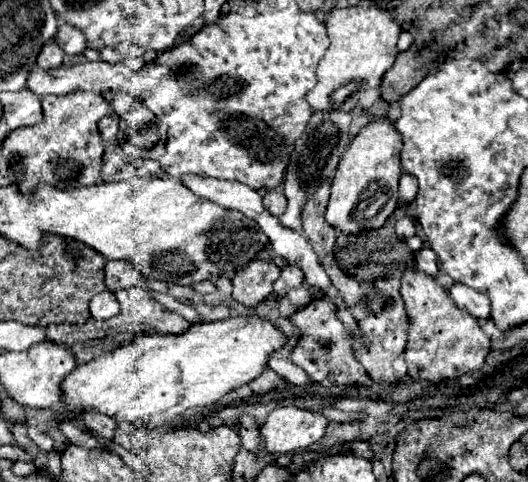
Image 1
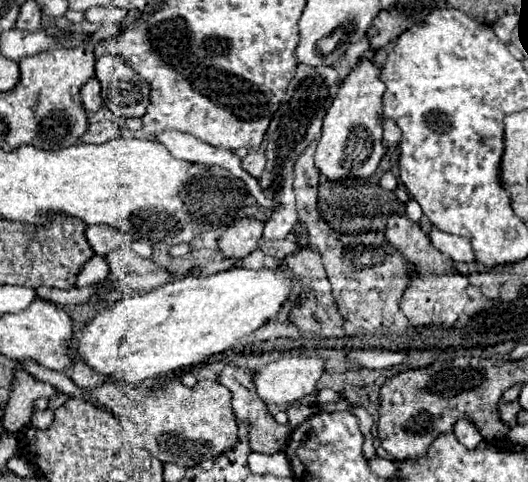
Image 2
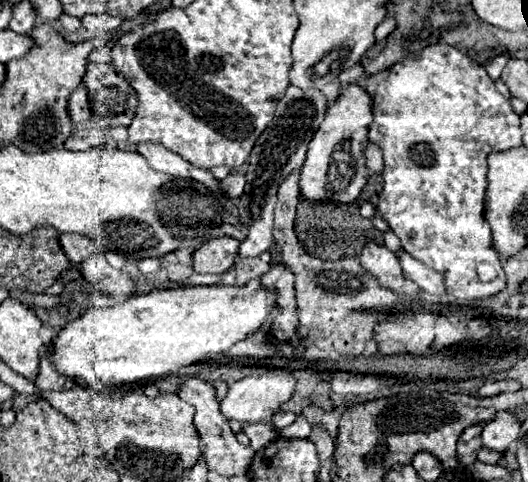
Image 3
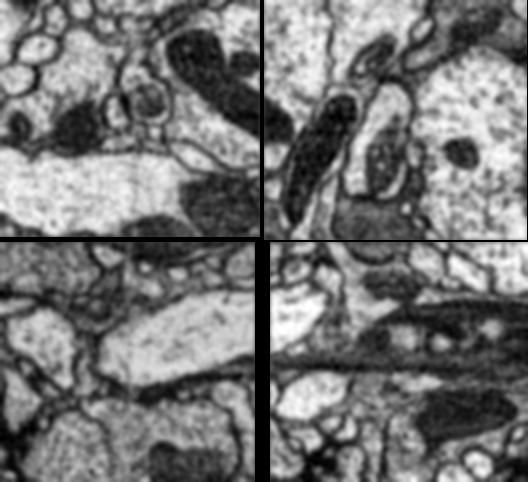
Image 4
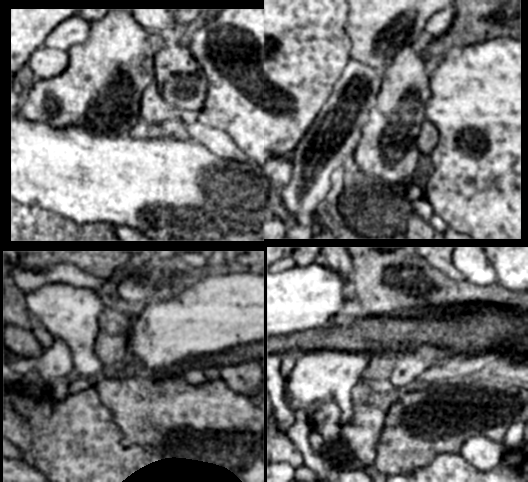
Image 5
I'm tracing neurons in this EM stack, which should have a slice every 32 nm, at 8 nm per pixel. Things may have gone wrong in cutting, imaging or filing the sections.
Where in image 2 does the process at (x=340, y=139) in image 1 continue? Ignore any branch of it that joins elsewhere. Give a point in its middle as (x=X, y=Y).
(x=309, y=94)

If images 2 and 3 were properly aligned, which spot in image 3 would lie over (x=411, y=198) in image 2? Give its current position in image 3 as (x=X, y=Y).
(x=389, y=229)

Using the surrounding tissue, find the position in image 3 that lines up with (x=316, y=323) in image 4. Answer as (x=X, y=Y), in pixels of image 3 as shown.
(x=268, y=320)

